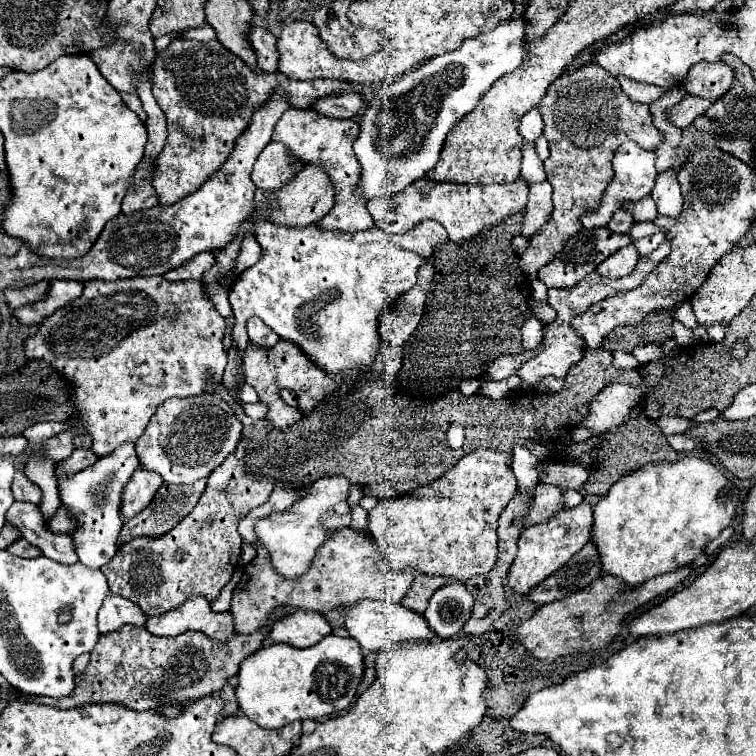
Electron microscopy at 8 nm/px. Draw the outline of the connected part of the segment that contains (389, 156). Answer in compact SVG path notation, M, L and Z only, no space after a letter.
M524 13L518 17L502 19L498 27L494 27L492 31L486 31L484 35L478 35L476 39L466 39L456 51L430 59L420 69L406 73L400 81L392 85L384 85L366 107L362 115L362 123L360 123L360 135L354 141L354 153L362 167L354 195L366 201L376 197L394 197L400 191L404 191L404 187L408 187L412 181L422 179L438 163L448 131L464 115L474 111L476 103L482 99L482 95L492 87L496 79L514 71L524 61L524 55L528 55L528 49L526 49L528 41L524 41L526 31L528 31L528 21Z

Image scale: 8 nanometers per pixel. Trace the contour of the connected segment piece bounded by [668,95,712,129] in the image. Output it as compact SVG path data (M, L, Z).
M686 95L676 107L668 109L668 121L674 123L676 127L688 127L698 115L702 115L704 111L708 111L712 103L708 99L702 97L694 97L694 95Z

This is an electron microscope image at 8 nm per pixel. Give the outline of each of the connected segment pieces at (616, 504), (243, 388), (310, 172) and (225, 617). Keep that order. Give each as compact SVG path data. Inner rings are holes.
M684 457L674 463L648 463L646 467L634 469L616 481L610 491L594 505L594 529L592 539L598 545L602 569L610 575L624 579L628 587L636 587L650 577L674 571L682 565L692 563L724 527L730 525L736 515L740 491L734 483L708 459Z
M236 383L236 385L234 385L234 391L238 393L238 399L240 399L242 403L254 403L254 401L258 401L258 395L256 395L256 391L254 391L250 385Z
M308 165L300 173L296 173L296 179L284 183L284 187L276 189L274 193L256 189L254 211L252 211L252 231L244 231L244 233L254 235L256 211L262 209L262 207L270 207L268 219L272 219L272 223L280 223L280 227L304 227L304 225L318 221L320 217L324 217L330 211L332 203L334 203L334 189L332 189L324 169L320 169L316 165Z
M204 597L188 599L182 607L164 615L148 617L146 629L162 637L176 637L184 631L202 631L216 639L230 639L234 635L232 617L228 613L214 613Z

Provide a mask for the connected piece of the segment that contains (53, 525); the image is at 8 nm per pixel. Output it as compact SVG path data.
M60 505L60 507L56 509L56 515L54 515L52 519L48 519L48 521L44 523L44 527L46 527L48 531L52 531L52 533L72 535L72 533L78 529L78 523L76 523L76 519L72 519L72 515L68 513L68 509Z

